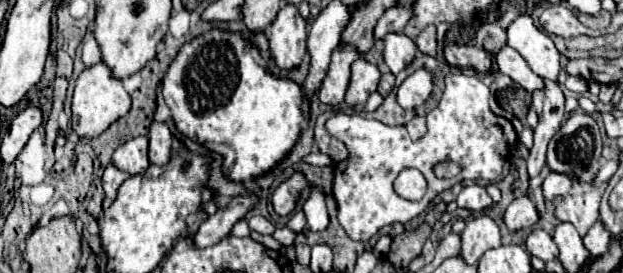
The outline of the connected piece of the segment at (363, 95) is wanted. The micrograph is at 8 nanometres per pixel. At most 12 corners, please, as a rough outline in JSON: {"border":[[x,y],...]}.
{"border":[[359,57],[351,65],[345,103],[363,105],[377,91],[379,69]]}

